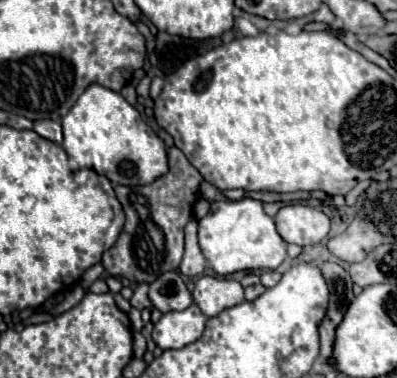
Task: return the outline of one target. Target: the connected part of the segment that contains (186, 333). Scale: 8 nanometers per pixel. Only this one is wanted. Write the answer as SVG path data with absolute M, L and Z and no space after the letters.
M191 304L181 312L167 312L155 324L153 340L161 350L183 348L201 338L205 322L207 316L197 308L197 304Z

